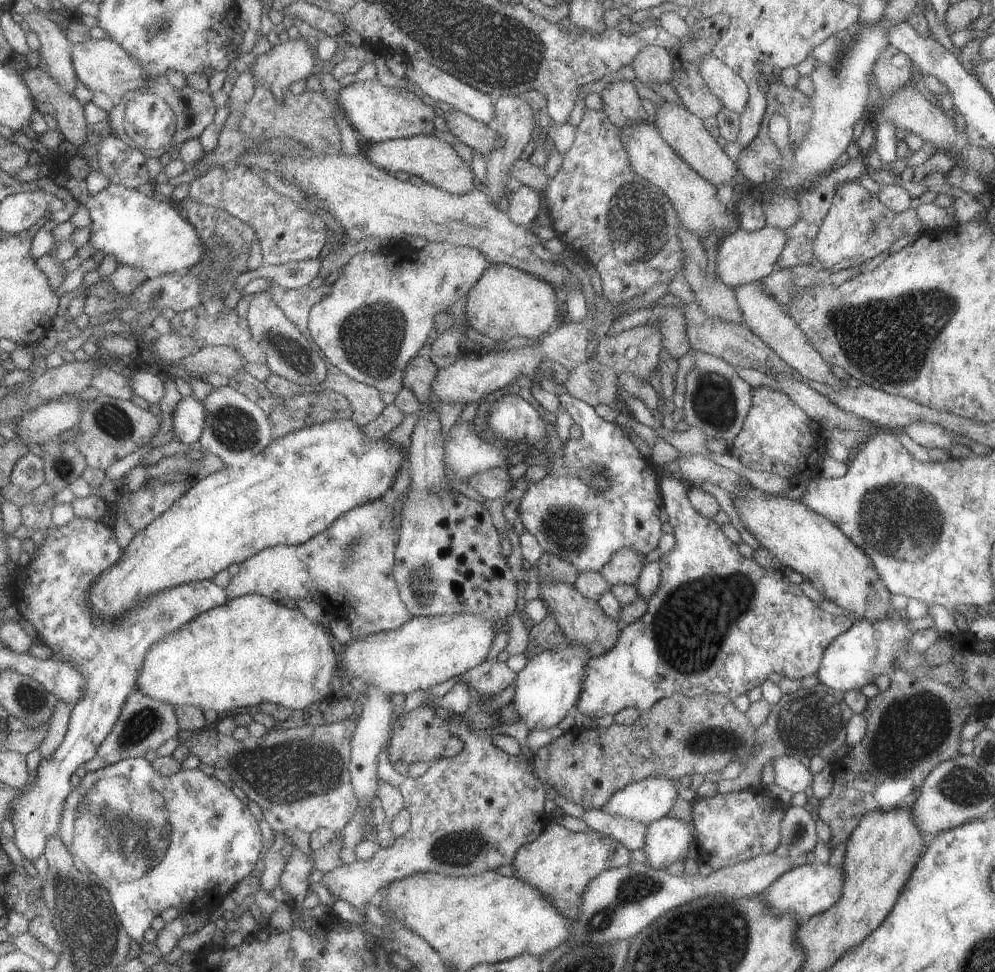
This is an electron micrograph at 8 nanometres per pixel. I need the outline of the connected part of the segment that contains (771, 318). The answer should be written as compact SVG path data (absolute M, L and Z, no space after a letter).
M753 280L747 284L739 284L733 288L735 300L737 301L739 310L742 312L744 324L755 333L755 336L774 350L783 362L790 366L795 372L798 372L807 380L814 380L818 383L828 384L831 386L841 385L838 381L839 372L831 373L828 364L816 353L811 346L811 342L803 336L793 319L787 313L781 310L781 306L767 296L761 290L761 282Z

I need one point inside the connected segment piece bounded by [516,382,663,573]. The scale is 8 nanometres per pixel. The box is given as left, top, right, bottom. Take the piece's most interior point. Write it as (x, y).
(583, 527)

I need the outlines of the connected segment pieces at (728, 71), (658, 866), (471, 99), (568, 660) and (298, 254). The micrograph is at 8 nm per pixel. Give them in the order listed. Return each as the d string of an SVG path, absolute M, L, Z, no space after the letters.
M707 54L699 62L699 76L724 108L741 114L747 104L747 86L729 66Z
M662 817L646 826L644 844L640 849L644 864L655 870L666 870L675 860L684 860L693 839L686 824Z
M419 58L405 62L405 66L404 76L433 101L447 103L477 122L491 125L493 103L489 96Z
M566 642L563 647L558 647L555 651L544 651L533 656L528 660L528 664L520 672L516 673L515 692L513 692L510 704L517 721L522 722L527 727L528 732L534 729L549 729L553 726L558 726L567 713L572 713L580 692L585 661L590 658L591 656L580 645Z
M231 165L230 169L211 168L189 184L189 195L201 204L221 208L247 222L260 238L264 268L317 258L325 244L322 218L275 192L251 167Z

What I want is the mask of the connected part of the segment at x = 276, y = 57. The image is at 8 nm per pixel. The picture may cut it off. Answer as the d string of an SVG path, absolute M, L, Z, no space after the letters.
M301 36L271 47L268 53L259 55L253 68L257 85L267 86L279 96L291 83L309 76L315 64L320 62L315 49L309 48L309 43Z

